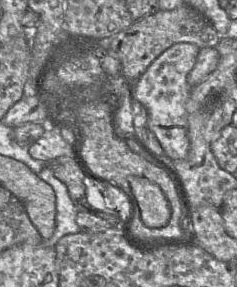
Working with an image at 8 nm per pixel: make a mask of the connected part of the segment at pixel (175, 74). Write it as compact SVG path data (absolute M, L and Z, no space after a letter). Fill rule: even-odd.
M191 43L174 44L159 55L135 82L130 82L132 83L132 98L139 101L148 112L148 127L156 137L156 139L152 139L159 142L164 154L170 158L169 161L185 159L189 152L186 103L192 88L187 82L187 75L196 62L199 49Z

